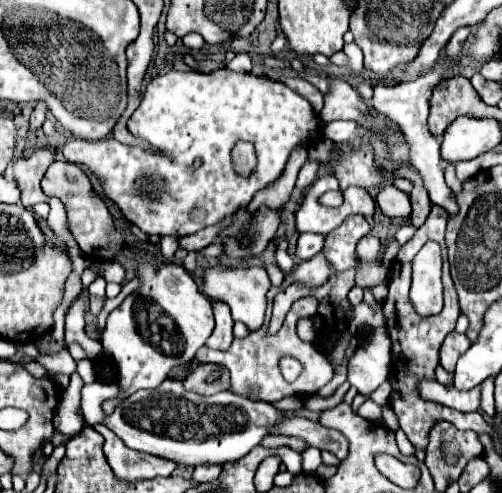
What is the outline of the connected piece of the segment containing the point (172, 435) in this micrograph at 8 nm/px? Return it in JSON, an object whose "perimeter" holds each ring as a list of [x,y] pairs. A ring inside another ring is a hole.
{"perimeter":[[[167,379],[163,381],[163,385],[155,387],[155,389],[147,389],[147,391],[137,391],[131,397],[127,397],[127,401],[123,401],[123,405],[117,405],[113,415],[103,415],[102,402],[104,400],[114,398],[119,394],[119,388],[114,381],[100,382],[96,380],[91,384],[84,384],[81,389],[81,411],[83,417],[89,425],[95,423],[105,423],[111,431],[117,433],[117,437],[135,451],[143,451],[143,453],[151,453],[163,459],[169,459],[181,467],[197,467],[197,465],[225,465],[225,463],[235,463],[241,457],[245,457],[253,447],[261,445],[263,437],[271,435],[271,431],[283,423],[285,413],[279,411],[277,407],[273,407],[271,403],[263,403],[263,401],[249,401],[241,395],[235,395],[231,391],[223,391],[223,393],[215,393],[211,397],[201,397],[197,393],[189,393],[185,391],[181,381],[173,381]]]}

